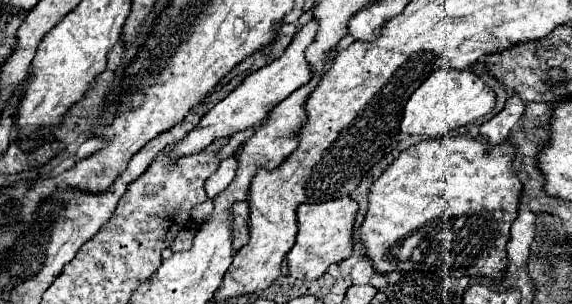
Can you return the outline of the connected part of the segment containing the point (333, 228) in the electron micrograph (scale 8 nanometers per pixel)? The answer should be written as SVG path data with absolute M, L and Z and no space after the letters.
M351 197L333 199L325 203L303 203L297 209L297 221L299 221L299 233L293 249L287 253L287 267L289 275L303 279L303 281L315 281L327 273L327 267L331 263L339 263L353 253L353 223L355 215L359 211L359 203Z

